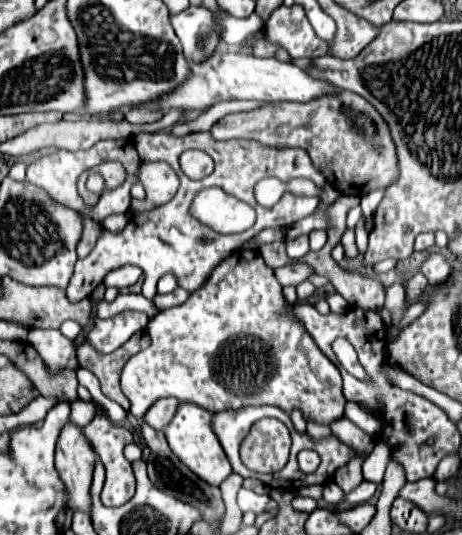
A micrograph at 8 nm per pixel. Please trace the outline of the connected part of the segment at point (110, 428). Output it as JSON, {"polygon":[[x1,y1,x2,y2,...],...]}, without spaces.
{"polygon":[[98,411,94,421,90,421,86,427,82,427,82,431,88,437,88,441,94,445,94,451,98,453,100,461,106,467,106,483,104,483,104,489,102,489,102,503,108,505,108,507,124,505,135,494,136,489,132,463,124,457,124,447,134,443,134,437,130,437,130,431,124,431,120,425,114,425,112,421,108,421,102,411]]}

